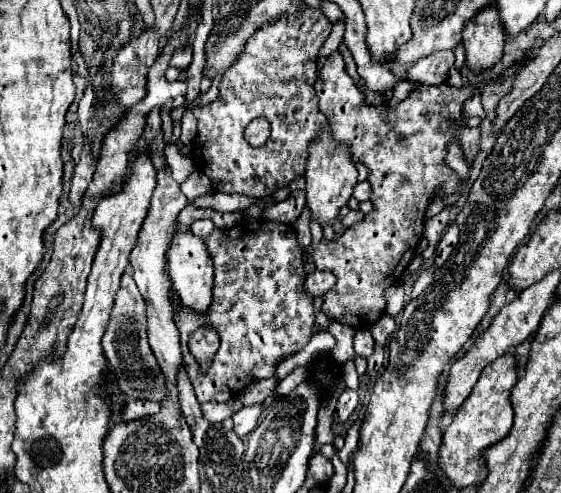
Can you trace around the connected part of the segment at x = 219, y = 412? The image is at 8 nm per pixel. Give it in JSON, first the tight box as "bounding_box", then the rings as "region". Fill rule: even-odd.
{"bounding_box":[201,399,243,424],"region":[[[229,399],[225,403],[201,403],[201,415],[211,424],[221,423],[243,408],[239,399]]]}

